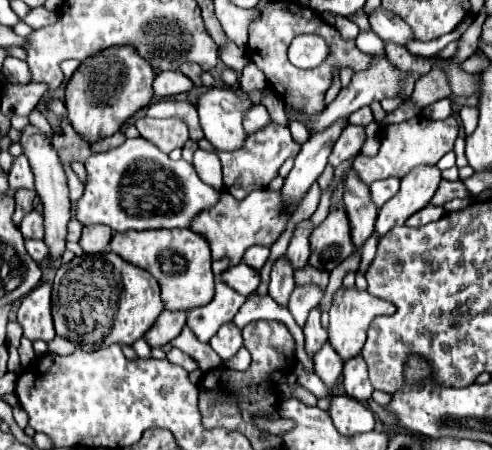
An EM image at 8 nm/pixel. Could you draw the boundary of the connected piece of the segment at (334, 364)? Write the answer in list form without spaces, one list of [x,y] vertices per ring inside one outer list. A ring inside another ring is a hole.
[[[326,342],[316,354],[314,354],[316,374],[326,382],[326,386],[334,386],[338,376],[342,374],[342,358],[336,354],[336,350]]]

